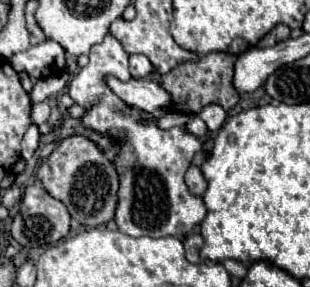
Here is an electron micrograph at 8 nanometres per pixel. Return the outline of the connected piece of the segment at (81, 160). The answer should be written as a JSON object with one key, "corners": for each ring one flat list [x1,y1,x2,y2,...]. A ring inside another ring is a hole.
{"corners":[[73,135,63,139,37,169,37,179,43,183,45,191,51,197,59,199,67,207,69,215,77,219,81,225,99,227,105,225,115,215,117,189,119,189,117,171,113,163,107,157,103,157,99,147,93,145,83,135]]}

